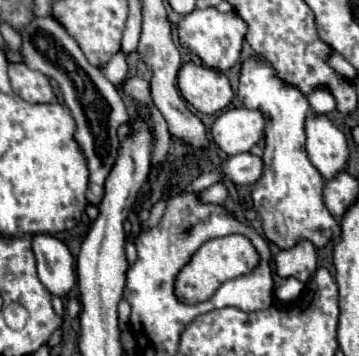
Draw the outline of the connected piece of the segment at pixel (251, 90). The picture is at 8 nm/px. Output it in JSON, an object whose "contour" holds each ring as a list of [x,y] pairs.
{"contour":[[[250,55],[242,61],[238,99],[244,107],[260,111],[266,119],[266,147],[262,155],[264,169],[252,189],[252,201],[260,215],[264,235],[280,249],[290,249],[300,239],[310,239],[316,247],[324,247],[330,239],[340,235],[340,225],[322,203],[324,177],[306,155],[304,119],[310,113],[306,95],[296,85],[282,81],[268,61],[258,55]]]}

